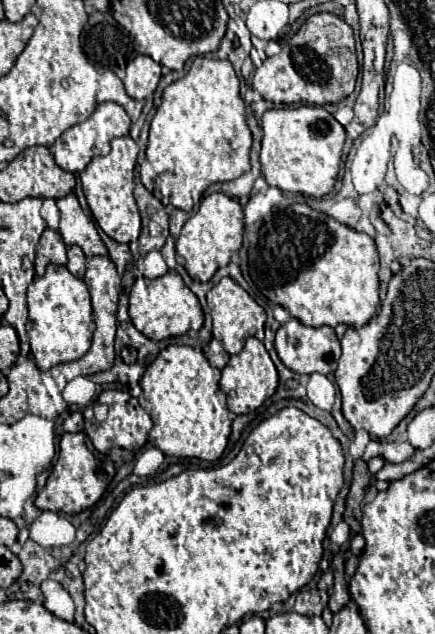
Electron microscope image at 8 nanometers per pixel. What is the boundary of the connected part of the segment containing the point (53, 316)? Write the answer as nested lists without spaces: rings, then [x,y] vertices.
[[[49,265],[43,277],[35,277],[27,291],[29,323],[27,335],[31,343],[31,355],[41,371],[49,371],[61,363],[81,359],[93,337],[93,315],[87,285],[71,275],[63,265]]]

